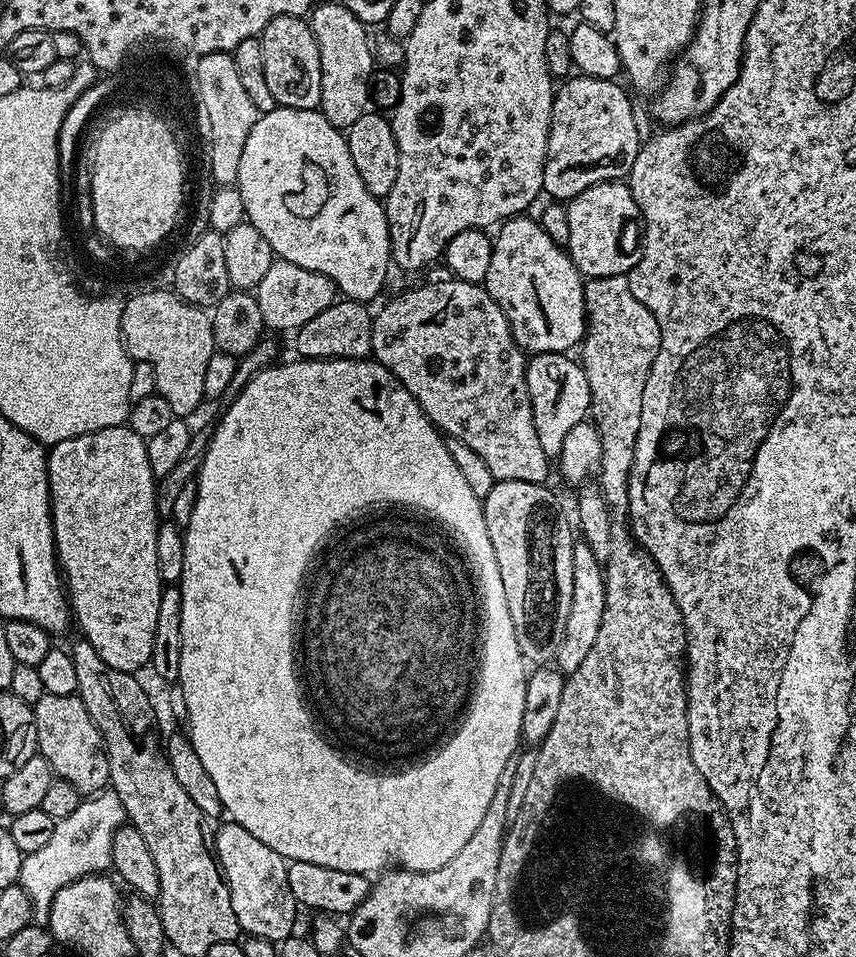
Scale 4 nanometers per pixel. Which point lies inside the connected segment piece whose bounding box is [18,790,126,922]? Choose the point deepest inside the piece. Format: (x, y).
(80, 846)

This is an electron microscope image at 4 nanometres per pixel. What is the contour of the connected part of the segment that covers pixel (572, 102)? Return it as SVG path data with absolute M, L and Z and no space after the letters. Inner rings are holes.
M576 74L555 89L543 187L545 193L552 195L553 201L567 202L573 196L582 194L582 190L590 190L590 186L624 180L634 166L642 135L636 125L632 100L618 85L616 80Z

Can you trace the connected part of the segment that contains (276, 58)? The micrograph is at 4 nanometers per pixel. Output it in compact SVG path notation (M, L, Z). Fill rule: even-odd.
M275 16L258 39L262 46L262 74L266 74L266 83L277 105L281 108L319 109L322 62L311 23L302 16Z

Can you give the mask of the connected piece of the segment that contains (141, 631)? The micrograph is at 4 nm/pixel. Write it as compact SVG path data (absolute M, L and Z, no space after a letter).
M127 426L107 428L90 434L82 434L78 438L70 438L66 442L58 442L51 445L48 452L48 497L52 503L52 539L56 546L56 558L62 569L63 579L66 581L66 596L70 601L70 612L80 623L83 639L94 646L94 650L114 670L122 670L133 674L139 673L139 668L150 661L150 650L154 646L154 626L158 626L158 602L162 591L162 581L158 568L158 532L161 517L156 511L156 484L158 478L150 470L150 458L148 457L148 445L145 437L137 429Z

